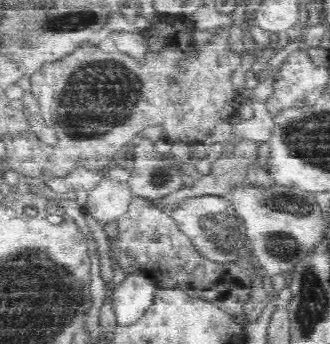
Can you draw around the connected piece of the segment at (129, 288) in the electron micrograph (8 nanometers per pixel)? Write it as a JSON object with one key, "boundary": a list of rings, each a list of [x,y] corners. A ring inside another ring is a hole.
{"boundary":[[[128,275],[114,288],[113,307],[119,326],[129,326],[138,321],[156,300],[159,285],[142,275]]]}

